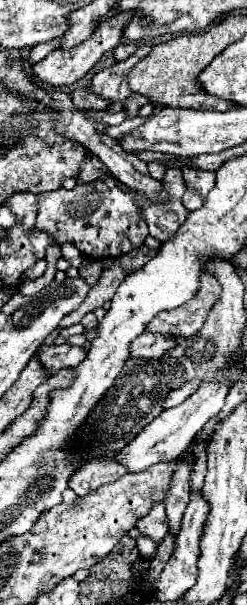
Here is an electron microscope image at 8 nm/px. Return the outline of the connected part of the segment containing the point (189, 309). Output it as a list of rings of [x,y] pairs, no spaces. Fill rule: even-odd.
[[[202,273],[200,283],[202,285],[198,293],[186,305],[172,311],[160,311],[146,325],[146,331],[180,339],[194,335],[204,325],[214,301],[218,301],[218,293],[222,293],[222,287],[218,287],[216,277],[210,273]]]

